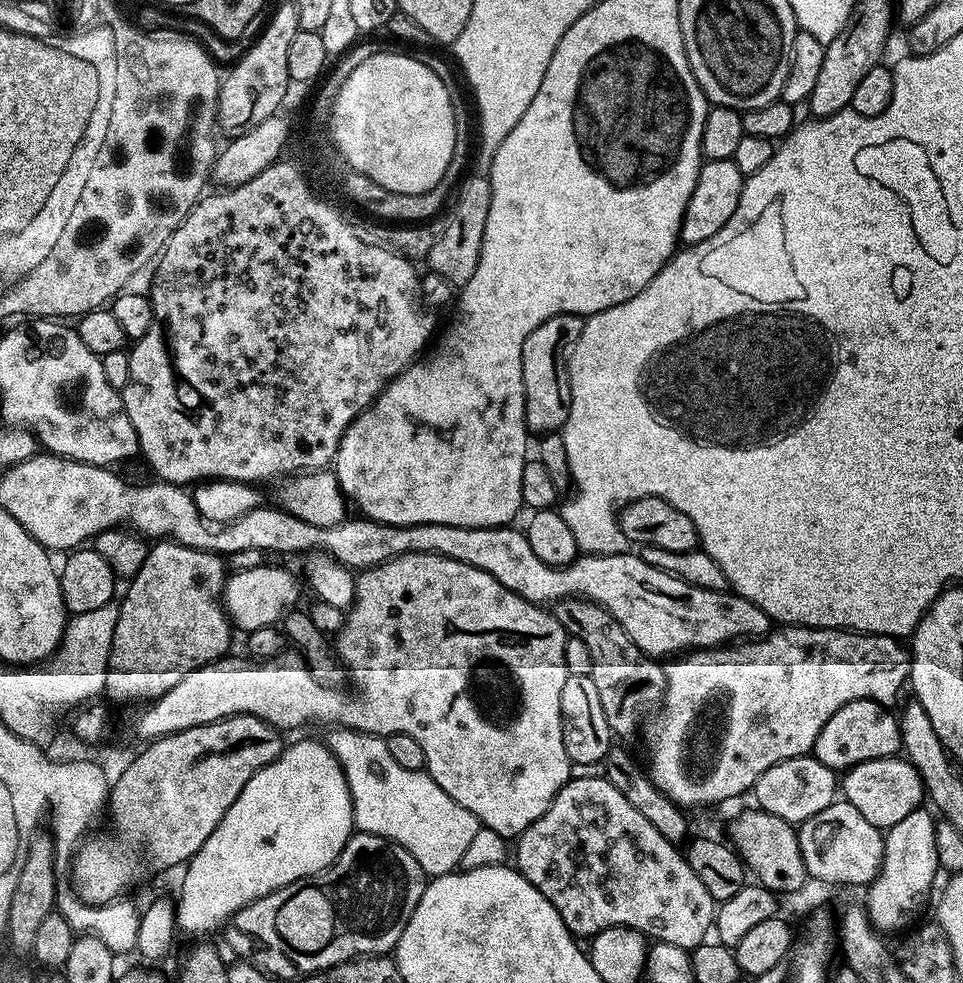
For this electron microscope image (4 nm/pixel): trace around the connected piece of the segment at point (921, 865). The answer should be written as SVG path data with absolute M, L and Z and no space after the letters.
M917 808L900 819L894 827L887 829L884 839L883 864L879 874L875 877L867 889L868 900L866 907L871 922L877 931L887 934L894 930L900 930L904 926L909 927L914 921L913 918L918 910L925 904L934 884L936 872L939 873L940 867L937 862L936 826L937 821L924 810Z

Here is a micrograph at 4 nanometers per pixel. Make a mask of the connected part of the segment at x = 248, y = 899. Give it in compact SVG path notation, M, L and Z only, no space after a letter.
M296 740L287 745L282 755L274 758L274 762L270 762L270 766L262 766L262 770L258 770L250 778L250 782L246 782L246 786L242 786L242 794L238 794L238 798L234 798L234 806L230 806L230 810L226 810L226 814L222 818L222 822L218 822L218 826L214 830L214 834L210 834L210 838L206 838L206 842L202 846L202 850L198 850L188 861L183 869L184 881L180 884L180 900L176 904L176 927L181 933L184 932L188 936L196 936L192 938L204 938L207 932L216 932L225 927L236 915L238 910L245 908L247 904L252 904L258 898L262 898L266 894L276 892L280 888L290 886L290 882L298 882L307 876L316 876L320 872L327 870L333 862L342 854L342 850L346 846L346 842L354 834L354 825L352 822L352 795L348 789L348 783L344 777L342 766L338 762L338 758L334 758L334 754L330 751L327 743L316 740Z

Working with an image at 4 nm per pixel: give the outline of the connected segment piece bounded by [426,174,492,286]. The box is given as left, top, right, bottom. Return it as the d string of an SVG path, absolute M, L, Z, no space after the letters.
M465 175L458 185L458 191L454 196L454 203L447 213L448 221L444 229L439 229L435 243L426 257L427 267L446 279L453 286L462 286L474 274L478 266L478 258L482 250L482 238L486 230L486 214L490 214L490 198L492 187L487 175Z

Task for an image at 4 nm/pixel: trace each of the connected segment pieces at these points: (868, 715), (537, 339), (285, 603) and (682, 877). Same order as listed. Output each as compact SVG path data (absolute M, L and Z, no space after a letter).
M855 700L846 702L826 726L822 726L822 734L818 734L814 754L822 766L830 766L832 771L840 774L851 770L856 764L866 764L869 760L879 760L887 756L896 756L901 751L900 747L900 721L895 715L888 713L889 709L876 700Z
M551 316L539 324L522 346L522 382L528 431L532 434L558 432L570 414L570 386L568 385L568 354L584 329L584 320L578 316Z
M265 562L256 569L233 571L225 579L222 593L224 611L239 631L241 628L241 633L247 634L279 625L285 614L297 607L296 599L300 596L301 581L296 581L286 569L271 568L270 564Z
M576 776L569 779L554 798L552 805L546 810L546 814L542 814L542 818L535 820L520 835L515 844L515 867L552 903L554 910L558 910L558 914L562 914L562 922L566 922L566 926L577 938L583 938L583 936L591 938L597 932L606 930L610 926L626 926L638 930L645 938L651 938L653 941L670 942L674 946L693 950L705 943L713 931L718 902L712 897L710 890L706 890L706 886L702 886L702 878L698 878L698 874L694 874L694 870L690 870L685 853L681 849L679 852L676 849L679 847L673 841L662 838L662 834L658 834L658 830L654 830L654 826L650 826L650 822L646 822L646 814L638 814L638 810L634 810L634 806L630 806L630 802L626 802L626 798L622 798L622 790L614 790L614 786L604 776Z

